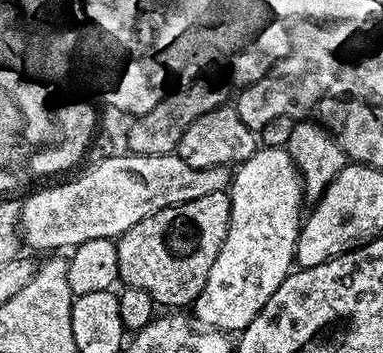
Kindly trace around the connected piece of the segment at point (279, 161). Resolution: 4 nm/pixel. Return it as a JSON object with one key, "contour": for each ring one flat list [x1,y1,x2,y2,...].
{"contour":[[257,147,256,153,235,169,230,199,232,213,226,242,222,242,214,266,210,266,210,278,198,294,194,311,195,319,200,319,205,329,239,334,270,302,270,294,282,286,294,268,296,239,302,227,302,185,288,149]]}

